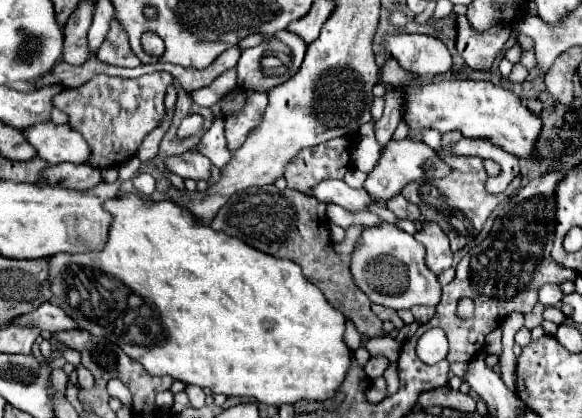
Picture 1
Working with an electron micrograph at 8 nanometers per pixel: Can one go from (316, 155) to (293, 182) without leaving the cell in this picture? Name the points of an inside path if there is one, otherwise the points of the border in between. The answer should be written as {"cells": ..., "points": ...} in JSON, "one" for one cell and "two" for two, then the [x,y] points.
{"cells":"one","points":[[303,175]]}

